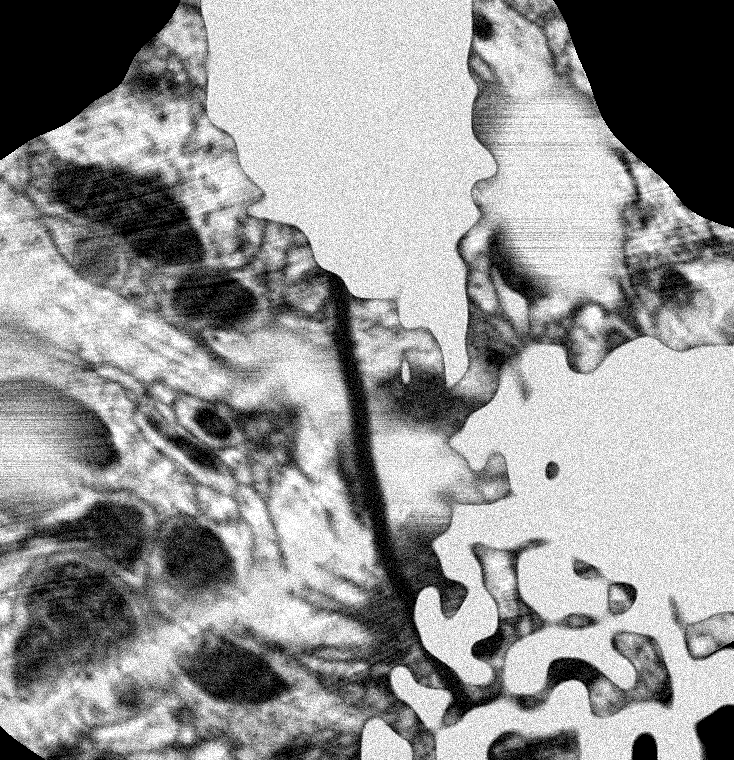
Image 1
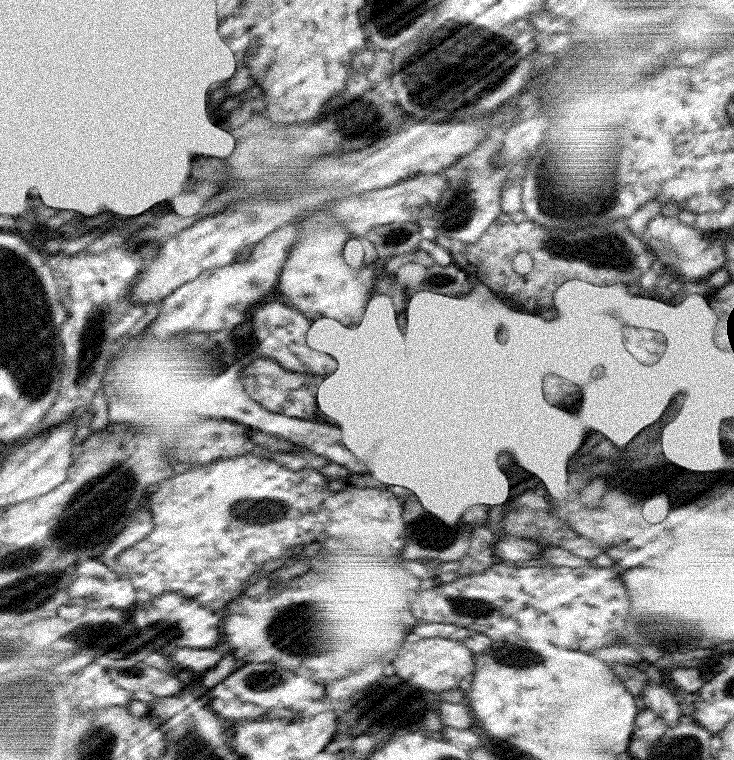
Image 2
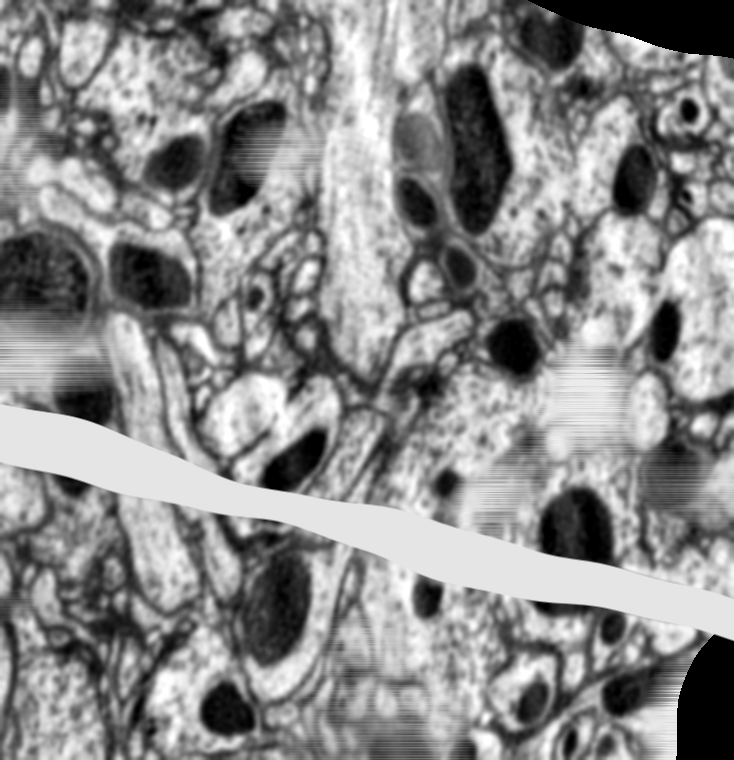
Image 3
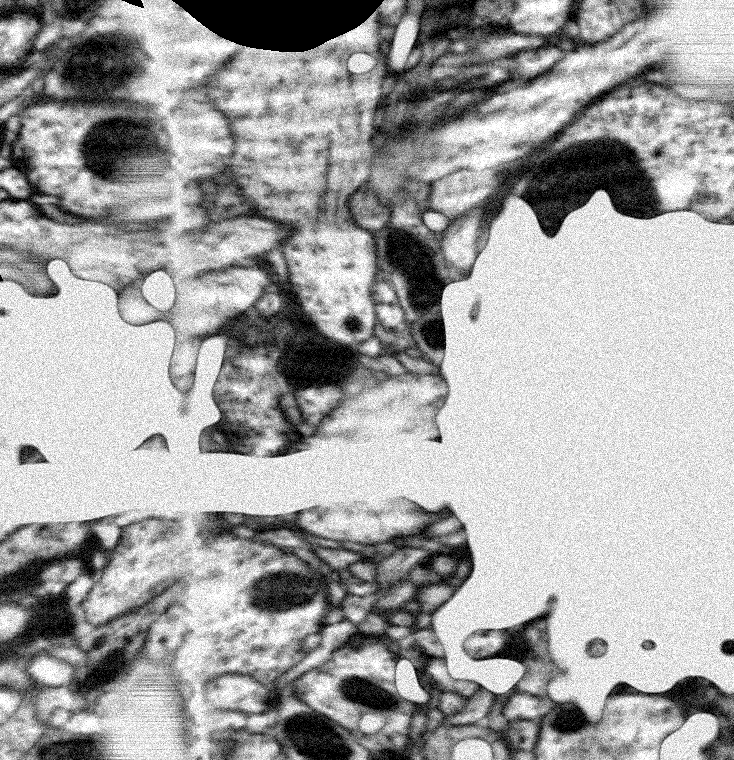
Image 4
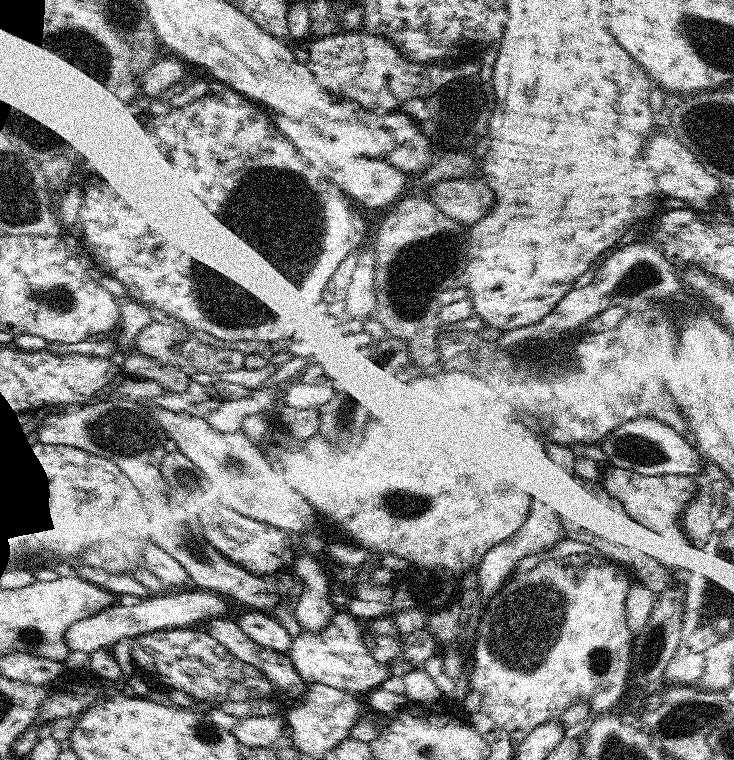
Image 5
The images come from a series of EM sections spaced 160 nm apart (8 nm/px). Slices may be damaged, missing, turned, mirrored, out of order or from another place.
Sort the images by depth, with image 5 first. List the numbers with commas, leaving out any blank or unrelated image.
5, 4, 2, 3, 1

